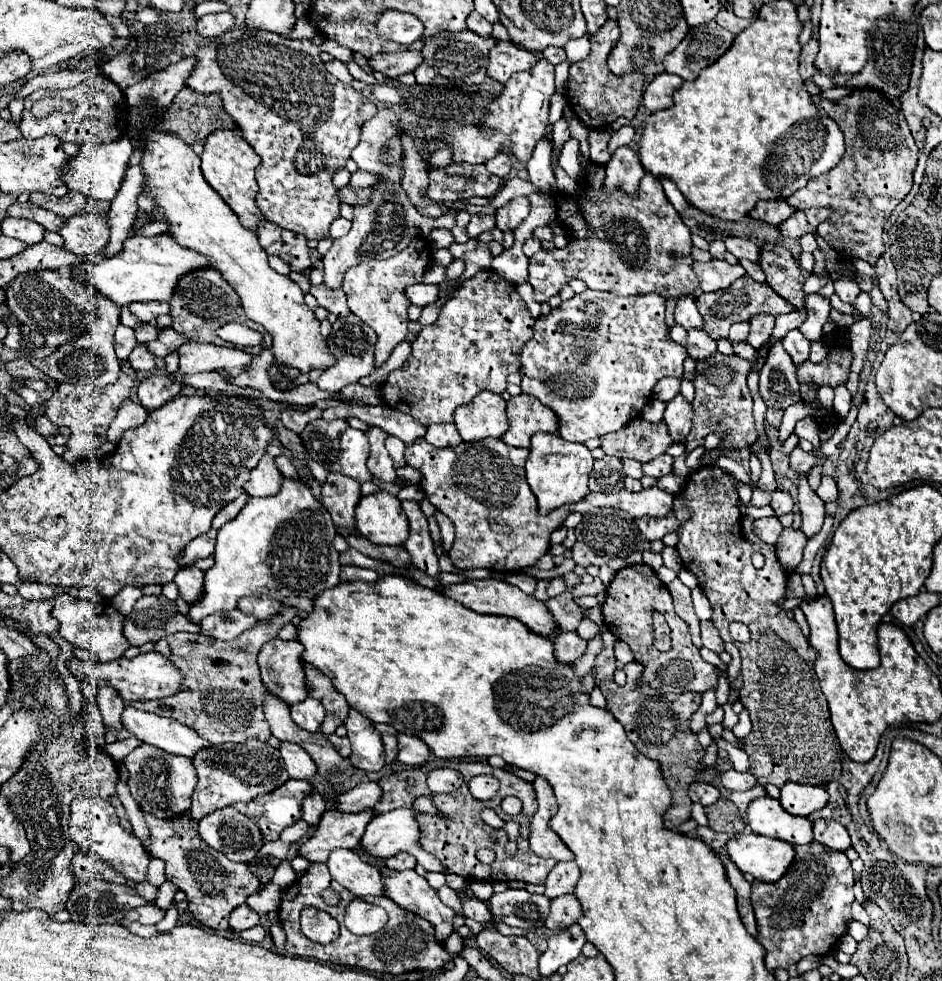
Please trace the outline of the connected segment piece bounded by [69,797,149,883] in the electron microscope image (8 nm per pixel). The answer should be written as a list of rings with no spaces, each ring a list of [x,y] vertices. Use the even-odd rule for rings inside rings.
[[[77,797],[71,803],[71,817],[69,817],[69,837],[77,843],[79,853],[95,855],[103,863],[111,865],[117,873],[127,877],[129,881],[141,883],[147,881],[147,867],[149,857],[145,855],[139,839],[133,833],[127,833],[115,815],[115,807],[101,799],[101,797]]]

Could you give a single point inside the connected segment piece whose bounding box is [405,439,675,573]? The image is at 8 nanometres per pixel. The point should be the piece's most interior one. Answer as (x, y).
(481, 487)

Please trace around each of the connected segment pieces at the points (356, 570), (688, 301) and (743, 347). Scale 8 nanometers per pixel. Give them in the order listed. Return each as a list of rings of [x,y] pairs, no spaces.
[[[343,565],[341,567],[341,581],[375,581],[379,575],[371,569],[363,569],[357,565]]]
[[[683,297],[677,303],[675,309],[675,323],[681,325],[685,331],[689,329],[703,329],[703,319],[695,307],[695,301],[691,297]]]
[[[743,341],[743,343],[735,343],[733,345],[733,351],[737,353],[737,355],[741,355],[741,357],[745,357],[745,361],[755,361],[755,349],[747,343],[747,341]]]

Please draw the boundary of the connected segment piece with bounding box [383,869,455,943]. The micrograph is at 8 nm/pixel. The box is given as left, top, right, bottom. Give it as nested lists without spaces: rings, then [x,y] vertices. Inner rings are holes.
[[[387,869],[383,873],[383,881],[385,895],[393,899],[401,909],[427,919],[435,929],[435,937],[445,943],[445,939],[453,933],[455,911],[441,903],[437,891],[429,887],[427,879],[417,875],[413,869],[403,873]]]

